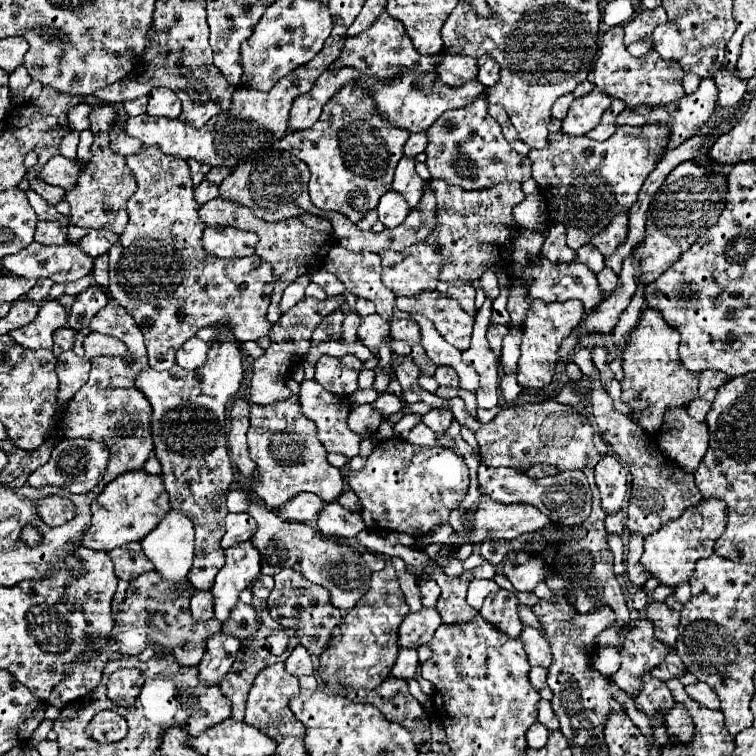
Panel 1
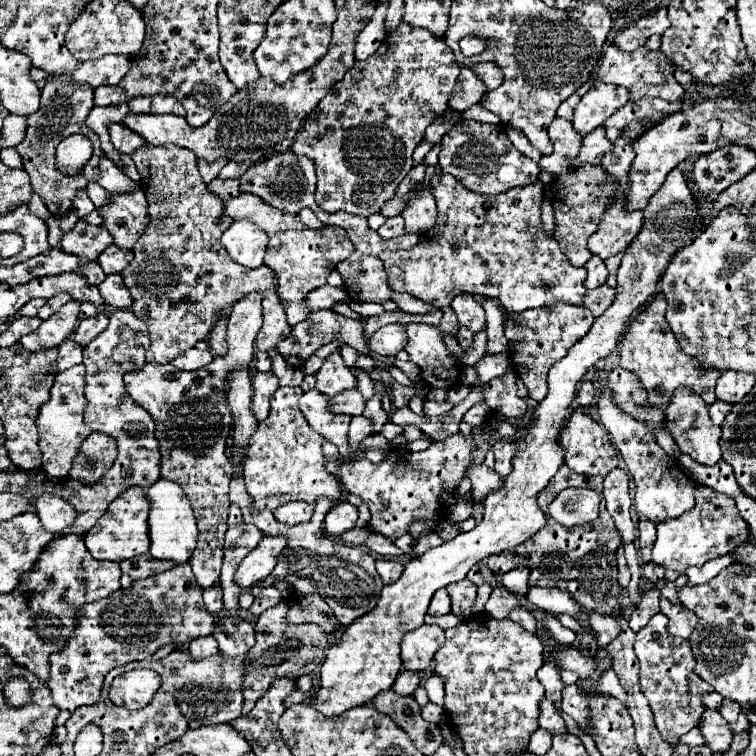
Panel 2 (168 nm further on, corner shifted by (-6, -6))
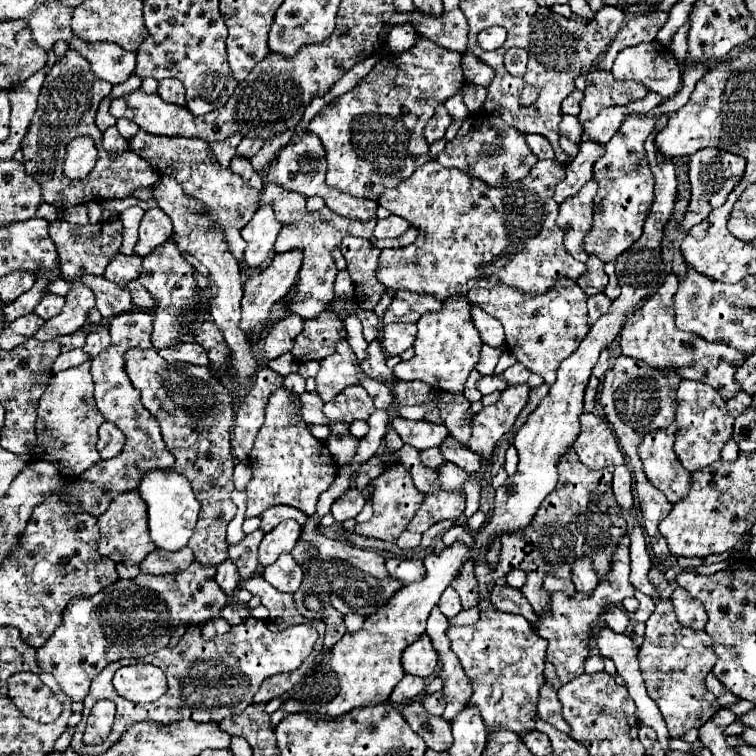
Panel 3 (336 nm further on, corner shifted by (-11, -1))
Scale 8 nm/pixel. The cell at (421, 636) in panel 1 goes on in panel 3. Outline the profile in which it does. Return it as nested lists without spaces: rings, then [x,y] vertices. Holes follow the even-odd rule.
[[[424,634],[414,644],[410,644],[402,654],[402,668],[406,674],[428,678],[438,668],[438,654],[432,646],[432,640]]]

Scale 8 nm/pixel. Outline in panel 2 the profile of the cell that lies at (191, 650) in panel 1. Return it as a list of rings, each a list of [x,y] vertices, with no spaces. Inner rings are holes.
[[[203,637],[203,639],[195,639],[189,643],[187,647],[191,659],[199,661],[199,659],[207,659],[211,655],[217,655],[217,641],[213,637]]]

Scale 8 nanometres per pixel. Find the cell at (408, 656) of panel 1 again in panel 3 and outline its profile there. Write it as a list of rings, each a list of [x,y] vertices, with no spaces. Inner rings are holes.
[[[406,674],[406,676],[400,680],[400,684],[394,688],[394,692],[390,694],[390,702],[404,706],[404,704],[412,702],[412,698],[424,694],[424,692],[426,692],[424,688],[426,688],[426,682],[424,682],[422,678]]]

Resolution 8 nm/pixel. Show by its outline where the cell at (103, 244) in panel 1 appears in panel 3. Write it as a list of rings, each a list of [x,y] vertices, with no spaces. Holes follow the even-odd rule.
[[[118,254],[108,264],[104,278],[110,282],[116,282],[120,288],[128,288],[128,284],[140,276],[140,262],[142,262],[140,256]]]

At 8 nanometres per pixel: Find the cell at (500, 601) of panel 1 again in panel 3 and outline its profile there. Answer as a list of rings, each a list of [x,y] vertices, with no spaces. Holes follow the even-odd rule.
[[[494,586],[492,590],[492,602],[498,610],[502,612],[512,612],[512,614],[520,614],[524,616],[530,624],[534,624],[538,620],[536,612],[532,610],[532,606],[528,604],[528,600],[524,598],[524,594],[518,588],[512,586]]]

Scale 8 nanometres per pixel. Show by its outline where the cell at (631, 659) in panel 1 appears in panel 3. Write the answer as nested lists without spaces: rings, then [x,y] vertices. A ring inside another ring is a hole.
[[[670,600],[656,604],[654,614],[648,618],[646,636],[638,652],[638,660],[648,696],[658,704],[672,738],[680,738],[690,728],[704,726],[704,722],[708,722],[708,718],[712,718],[712,714],[720,710],[716,696],[708,692],[704,682],[712,672],[712,666],[716,664],[712,640],[704,630],[680,626]]]

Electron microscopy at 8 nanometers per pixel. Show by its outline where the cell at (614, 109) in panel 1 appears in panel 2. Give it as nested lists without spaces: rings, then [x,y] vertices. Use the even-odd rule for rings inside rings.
[[[599,127],[595,133],[583,137],[583,145],[577,159],[573,161],[573,167],[579,167],[581,163],[601,163],[603,155],[611,151],[611,147],[613,143],[607,139],[603,127]]]

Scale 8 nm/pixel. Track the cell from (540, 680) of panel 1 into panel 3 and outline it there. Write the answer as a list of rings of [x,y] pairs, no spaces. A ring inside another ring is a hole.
[[[624,534],[624,538],[620,538],[620,546],[616,546],[616,550],[612,554],[610,572],[598,582],[598,586],[594,588],[592,594],[576,592],[574,596],[568,596],[564,592],[552,592],[550,602],[548,602],[550,608],[544,610],[538,616],[538,622],[532,624],[536,634],[546,634],[546,640],[548,640],[546,660],[554,664],[562,684],[566,684],[572,678],[584,674],[584,662],[586,662],[588,652],[590,652],[588,640],[594,636],[592,630],[602,626],[600,614],[604,614],[606,608],[610,608],[612,604],[620,604],[624,598],[634,596],[634,586],[628,580],[628,574],[630,574],[628,546],[630,546],[630,538]]]

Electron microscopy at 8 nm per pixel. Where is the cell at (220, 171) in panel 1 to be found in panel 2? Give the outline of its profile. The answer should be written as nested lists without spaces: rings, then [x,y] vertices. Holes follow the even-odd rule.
[[[229,161],[229,163],[221,169],[219,177],[221,177],[221,179],[239,179],[247,169],[249,169],[249,163],[235,163],[235,161]]]

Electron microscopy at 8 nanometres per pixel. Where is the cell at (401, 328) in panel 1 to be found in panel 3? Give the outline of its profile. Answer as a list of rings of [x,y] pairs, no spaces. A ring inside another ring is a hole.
[[[466,296],[460,298],[448,298],[442,302],[442,310],[428,312],[418,320],[418,336],[414,340],[414,356],[406,362],[400,362],[394,366],[394,372],[398,380],[420,380],[430,384],[434,390],[440,392],[456,392],[462,394],[464,384],[474,370],[480,350],[482,350],[482,338],[472,324],[470,316],[470,302]]]

